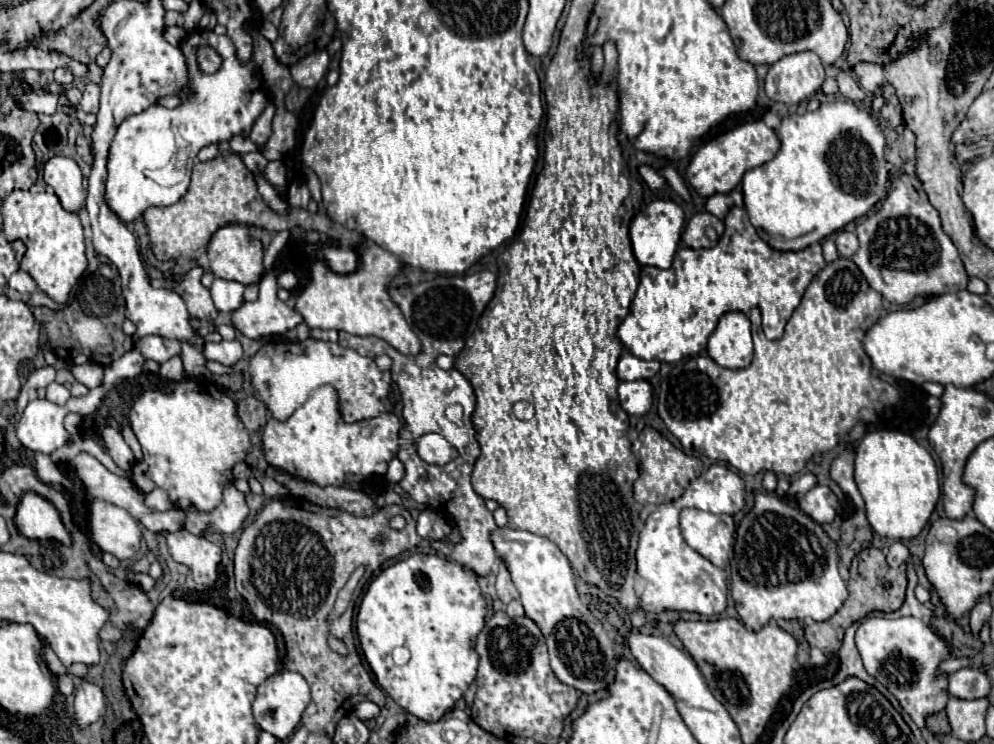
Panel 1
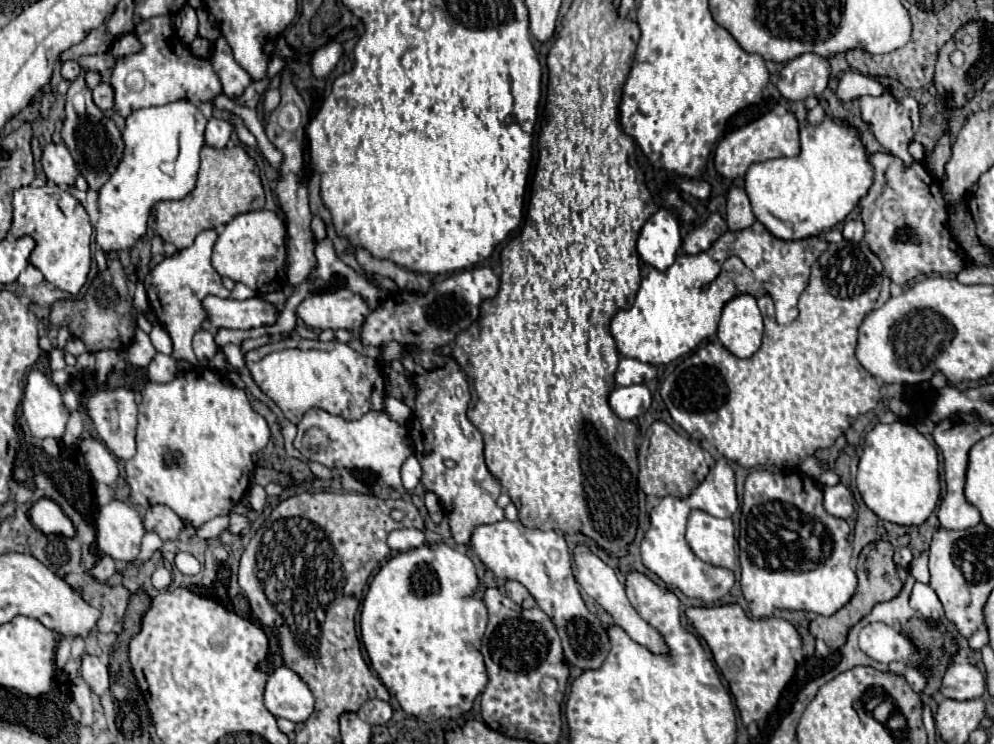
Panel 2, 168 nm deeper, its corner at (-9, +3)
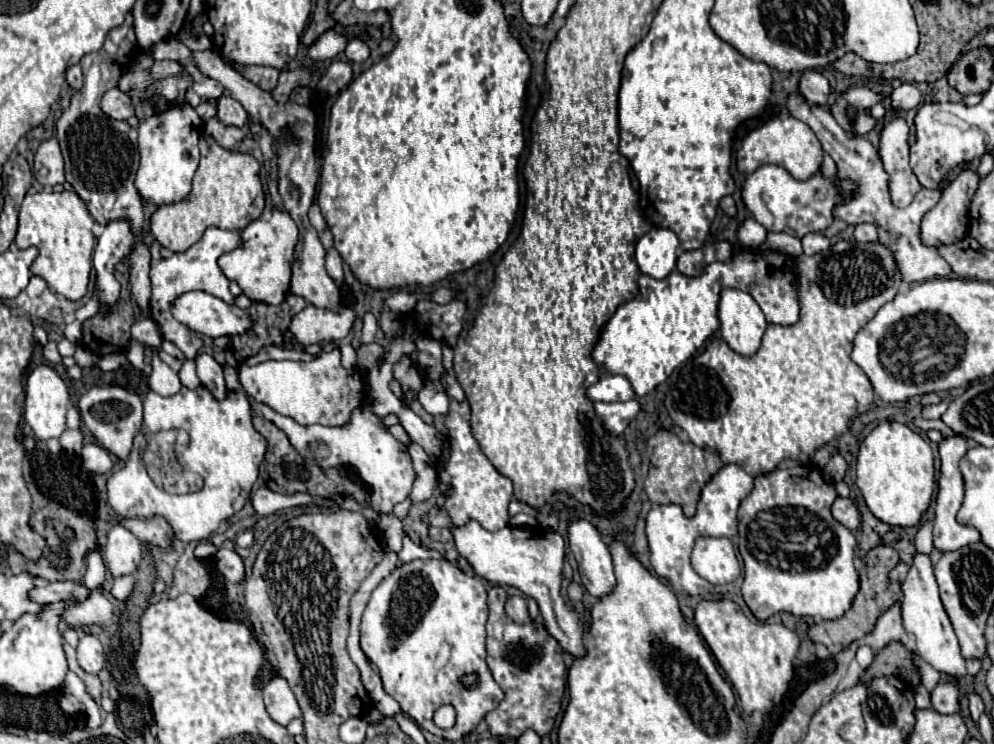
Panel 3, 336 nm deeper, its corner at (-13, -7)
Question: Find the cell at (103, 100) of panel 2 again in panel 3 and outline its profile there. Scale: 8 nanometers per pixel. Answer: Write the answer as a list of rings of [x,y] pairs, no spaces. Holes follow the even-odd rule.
[[[109,89],[103,95],[100,107],[103,109],[103,113],[109,115],[111,119],[129,119],[135,113],[131,99],[123,91],[119,91],[119,89]]]

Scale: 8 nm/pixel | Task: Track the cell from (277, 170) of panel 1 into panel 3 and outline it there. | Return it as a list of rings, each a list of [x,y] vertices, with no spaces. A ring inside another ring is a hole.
[[[189,291],[177,297],[173,303],[173,315],[195,333],[209,337],[233,337],[237,333],[245,333],[245,329],[253,325],[245,309],[227,305],[225,301],[203,291]]]

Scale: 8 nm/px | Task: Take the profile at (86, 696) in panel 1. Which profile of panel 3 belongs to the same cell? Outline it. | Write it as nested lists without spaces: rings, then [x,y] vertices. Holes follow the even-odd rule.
[[[93,635],[81,637],[79,647],[77,647],[77,661],[83,667],[83,671],[91,675],[99,675],[99,671],[105,665],[105,655],[103,655],[103,647],[97,637]]]

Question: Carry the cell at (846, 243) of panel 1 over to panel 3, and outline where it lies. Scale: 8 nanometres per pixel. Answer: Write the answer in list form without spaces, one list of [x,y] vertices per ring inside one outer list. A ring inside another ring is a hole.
[[[861,223],[855,227],[855,233],[853,233],[855,241],[861,241],[861,243],[871,243],[871,241],[877,241],[877,229],[869,223]]]

